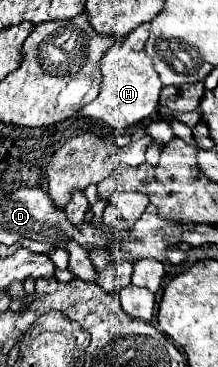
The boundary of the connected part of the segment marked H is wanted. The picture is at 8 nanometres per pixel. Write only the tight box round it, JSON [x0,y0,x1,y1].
[77,23,163,133]

